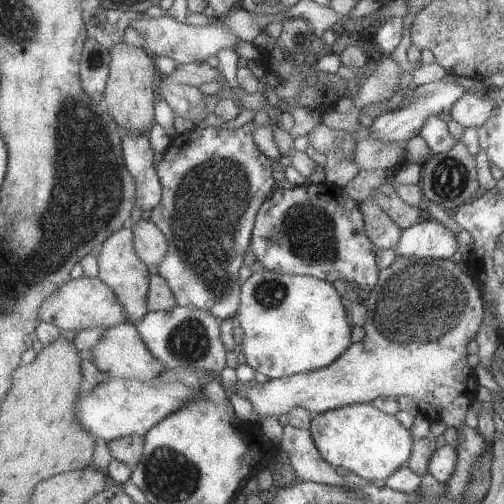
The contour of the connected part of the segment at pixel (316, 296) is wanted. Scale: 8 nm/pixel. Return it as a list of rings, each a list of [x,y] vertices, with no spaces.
[[[260,270],[243,282],[241,303],[235,319],[244,330],[242,352],[247,365],[256,372],[262,372],[270,379],[289,377],[296,373],[310,372],[330,366],[338,356],[347,352],[352,344],[353,325],[348,322],[346,308],[333,283],[310,275],[288,275],[274,271]]]

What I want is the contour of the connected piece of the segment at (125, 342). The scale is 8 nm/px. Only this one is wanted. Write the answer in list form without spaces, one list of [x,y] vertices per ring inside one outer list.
[[[125,322],[104,330],[100,342],[96,342],[96,346],[92,350],[88,350],[92,359],[89,361],[100,370],[111,377],[123,378],[126,380],[152,380],[164,372],[165,368],[158,358],[154,358],[150,354],[150,350],[146,350],[144,340],[138,334],[137,325]]]

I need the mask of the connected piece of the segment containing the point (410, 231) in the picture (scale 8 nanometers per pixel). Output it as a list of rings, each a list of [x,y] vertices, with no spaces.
[[[423,220],[401,231],[396,254],[424,260],[449,259],[458,251],[456,235],[438,220]]]

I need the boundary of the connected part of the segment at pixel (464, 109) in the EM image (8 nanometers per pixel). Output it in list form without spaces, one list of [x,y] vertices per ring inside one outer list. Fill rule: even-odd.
[[[466,91],[462,98],[456,100],[450,115],[463,127],[477,129],[490,118],[492,110],[498,108],[498,105],[499,103],[490,96],[478,96],[472,91]]]

